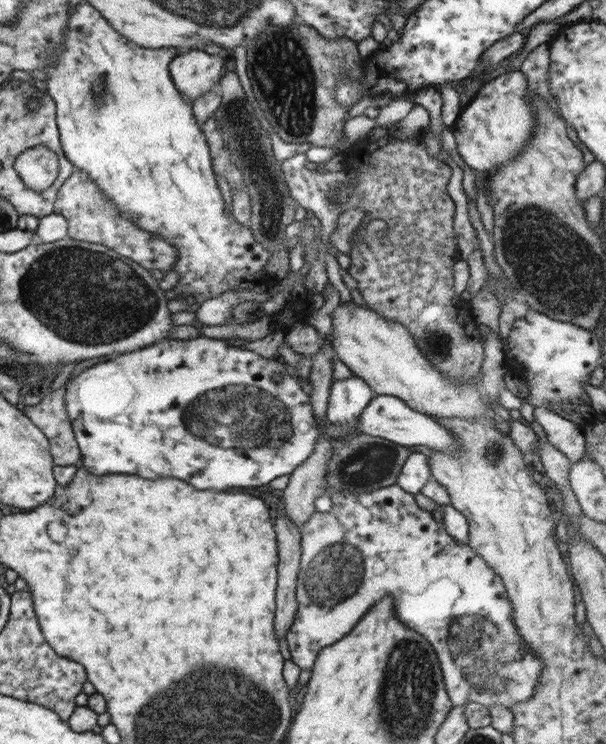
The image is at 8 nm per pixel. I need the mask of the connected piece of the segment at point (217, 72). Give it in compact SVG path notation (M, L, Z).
M190 50L178 54L169 65L175 87L189 100L189 104L205 92L217 91L225 66L224 54L207 54L203 50Z

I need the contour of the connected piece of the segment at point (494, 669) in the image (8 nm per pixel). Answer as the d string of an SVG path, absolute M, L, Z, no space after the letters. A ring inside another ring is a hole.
M397 484L362 494L344 493L340 491L340 493L330 495L330 499L332 500L332 508L330 511L316 511L302 525L300 568L297 574L297 581L295 582L298 610L286 636L291 659L301 670L311 669L317 654L320 652L320 648L330 646L336 640L340 640L343 636L346 636L352 630L352 627L366 614L368 609L372 608L376 602L380 602L382 598L390 596L394 600L392 604L394 604L397 619L402 621L408 628L421 634L434 647L442 669L445 689L454 707L463 706L470 701L474 701L484 704L489 708L497 704L498 706L505 706L508 709L512 709L515 704L526 702L533 695L535 687L539 683L539 676L541 676L541 670L543 670L543 662L533 653L533 650L526 644L522 636L520 636L517 624L513 619L512 604L510 604L510 600L507 598L502 579L486 564L485 560L480 558L470 548L469 544L454 541L446 533L444 522L436 522L432 516L432 512L420 509L415 502L414 495L404 492Z

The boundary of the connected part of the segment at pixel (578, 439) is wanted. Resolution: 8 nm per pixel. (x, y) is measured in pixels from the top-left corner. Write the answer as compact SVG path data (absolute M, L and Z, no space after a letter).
M546 407L534 408L533 416L535 421L544 428L550 444L566 455L571 466L582 461L586 450L585 438L580 426L560 417Z

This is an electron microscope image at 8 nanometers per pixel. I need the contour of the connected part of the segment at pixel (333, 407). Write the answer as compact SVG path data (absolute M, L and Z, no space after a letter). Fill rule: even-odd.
M356 375L345 379L334 379L329 391L326 418L341 430L336 440L347 441L359 435L361 432L357 424L361 412L377 393L363 378Z

